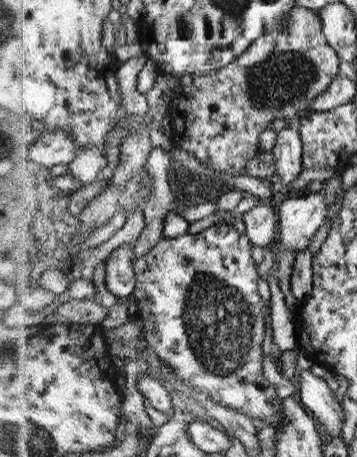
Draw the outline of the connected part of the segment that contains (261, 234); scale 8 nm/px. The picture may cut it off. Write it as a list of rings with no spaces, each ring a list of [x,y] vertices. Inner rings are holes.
[[[266,202],[254,207],[241,218],[247,225],[247,235],[256,246],[267,248],[274,245],[279,217],[274,213],[272,205]]]

